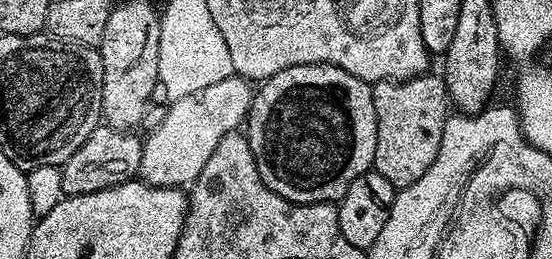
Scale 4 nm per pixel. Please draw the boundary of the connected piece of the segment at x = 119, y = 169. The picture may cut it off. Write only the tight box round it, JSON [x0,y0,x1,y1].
[60,124,143,195]

